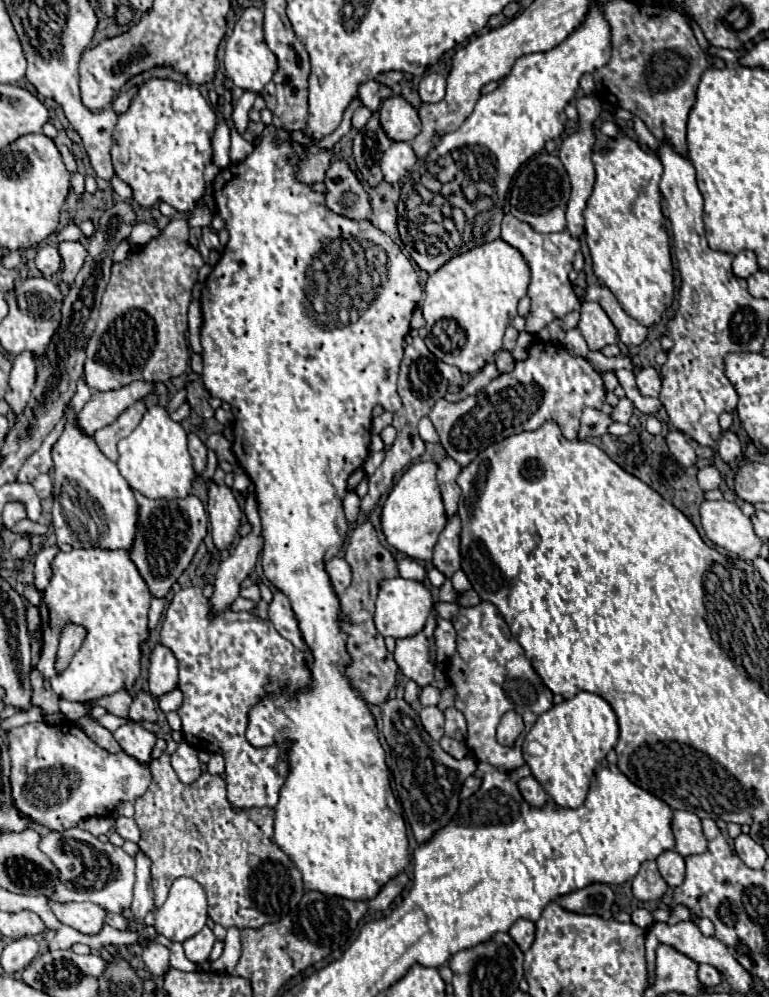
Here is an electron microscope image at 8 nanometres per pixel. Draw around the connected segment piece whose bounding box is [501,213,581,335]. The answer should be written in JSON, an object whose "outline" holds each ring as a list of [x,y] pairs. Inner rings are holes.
{"outline":[[[505,213],[503,223],[501,223],[501,239],[513,245],[515,249],[521,251],[521,255],[527,259],[529,269],[531,269],[531,283],[529,283],[529,299],[531,299],[531,311],[525,321],[525,331],[535,335],[539,333],[547,323],[561,319],[563,315],[577,311],[579,309],[579,299],[571,289],[569,281],[569,271],[573,269],[573,257],[579,251],[579,239],[571,237],[569,231],[559,231],[559,233],[537,233],[533,231],[527,223],[515,219],[511,213]]]}

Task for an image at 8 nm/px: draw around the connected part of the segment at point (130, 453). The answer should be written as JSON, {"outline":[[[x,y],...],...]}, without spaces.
{"outline":[[[159,405],[149,407],[135,431],[119,441],[117,467],[131,489],[151,499],[187,497],[195,479],[191,455],[187,451],[187,431],[181,427],[181,423],[169,417],[165,407]]]}

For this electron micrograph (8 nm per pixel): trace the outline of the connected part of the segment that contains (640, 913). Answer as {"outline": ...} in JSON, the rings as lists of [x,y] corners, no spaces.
{"outline":[[[638,908],[631,914],[631,921],[635,925],[646,929],[653,921],[652,915],[644,908]]]}

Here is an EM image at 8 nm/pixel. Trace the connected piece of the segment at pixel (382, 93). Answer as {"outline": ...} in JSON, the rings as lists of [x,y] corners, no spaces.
{"outline":[[[367,81],[359,87],[359,99],[365,103],[365,107],[369,107],[371,111],[375,111],[383,99],[393,97],[393,91],[377,81]]]}

